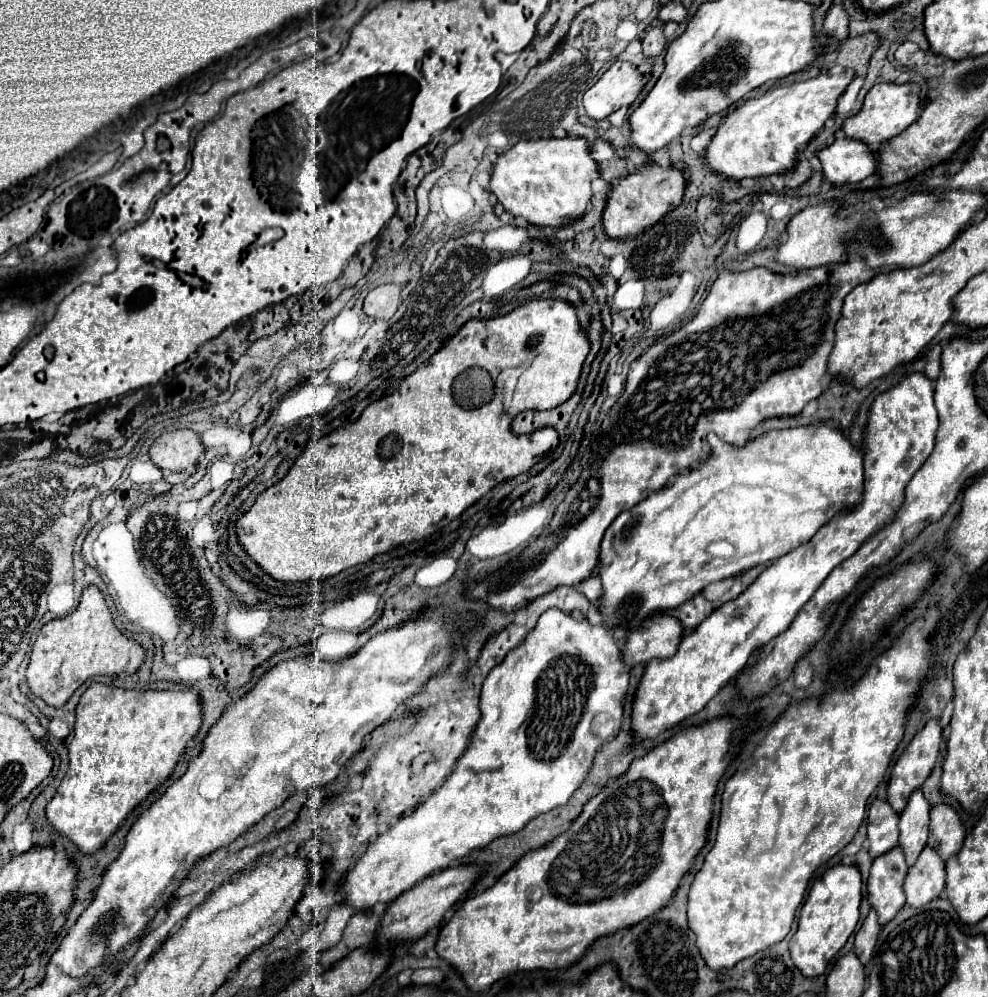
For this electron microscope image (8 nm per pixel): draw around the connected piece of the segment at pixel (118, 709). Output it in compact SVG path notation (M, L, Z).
M92 683L84 695L80 697L80 703L76 707L76 725L74 725L74 731L72 731L72 737L68 739L66 747L68 747L68 753L70 753L70 767L68 767L68 773L64 775L56 795L52 797L52 801L46 805L46 819L50 823L50 831L56 833L56 835L62 835L62 837L68 837L80 853L94 853L98 851L108 839L110 835L116 833L116 829L120 827L120 823L128 817L128 813L138 807L160 783L164 783L168 779L168 775L172 773L176 761L180 759L180 755L184 753L186 749L186 743L198 733L202 725L202 707L200 707L200 697L194 693L194 691L124 691L124 689L116 689L116 687L108 687L104 683Z

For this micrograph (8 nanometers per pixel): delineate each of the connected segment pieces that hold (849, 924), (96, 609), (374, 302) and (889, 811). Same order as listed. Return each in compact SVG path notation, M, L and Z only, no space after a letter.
M834 865L824 871L824 875L812 885L806 903L802 905L798 931L790 939L790 955L796 967L804 971L806 977L822 975L828 961L844 947L846 939L858 925L862 901L862 875L856 865Z
M86 587L80 605L72 615L48 621L38 633L30 653L26 681L30 691L46 705L62 707L86 679L102 675L118 677L120 673L132 675L142 661L142 647L116 629L102 593L96 587Z
M378 285L366 295L364 313L374 319L388 321L396 313L398 305L402 303L400 293L402 293L400 285Z
M874 799L868 809L868 843L872 857L898 845L898 813L884 799Z

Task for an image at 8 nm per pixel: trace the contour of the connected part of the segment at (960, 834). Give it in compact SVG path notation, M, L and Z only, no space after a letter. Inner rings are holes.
M940 803L930 809L928 845L934 847L934 851L938 851L942 859L948 859L950 855L954 855L956 849L962 847L964 835L966 835L966 829L952 805Z

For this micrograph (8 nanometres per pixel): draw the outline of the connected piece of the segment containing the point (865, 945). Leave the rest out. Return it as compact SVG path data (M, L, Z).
M870 909L868 917L864 919L862 927L858 929L856 933L856 939L854 939L854 951L858 955L858 959L862 963L868 963L872 951L874 951L874 945L876 945L876 939L878 939L878 933L880 933L880 923L878 923L878 915L874 909Z

